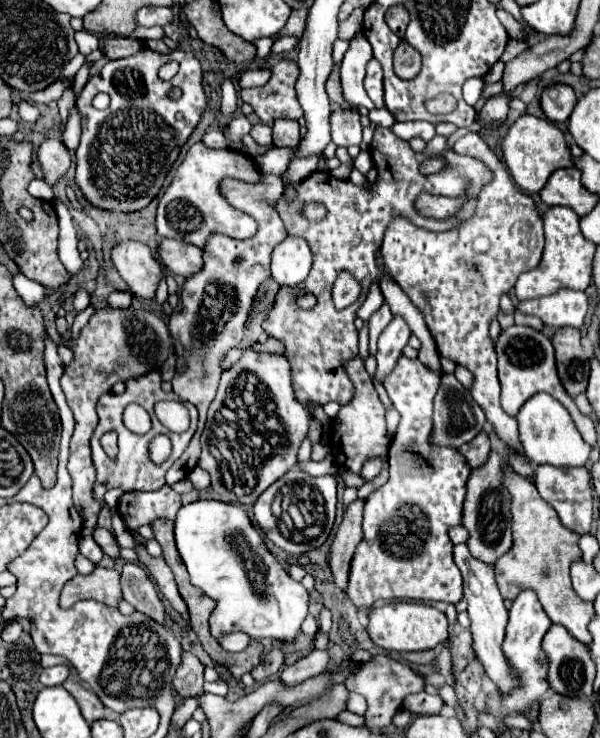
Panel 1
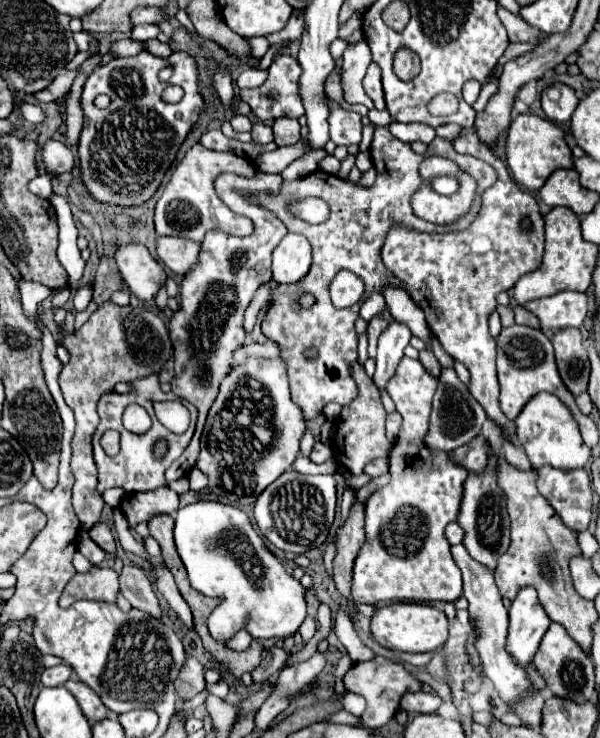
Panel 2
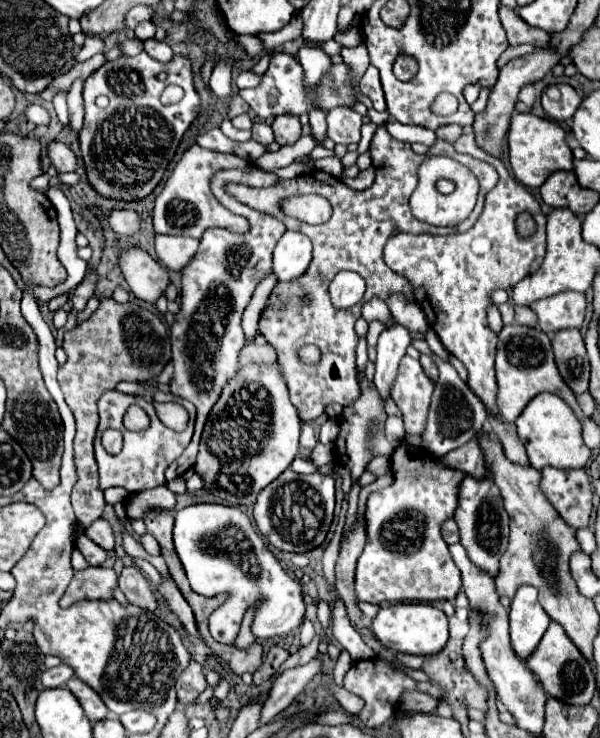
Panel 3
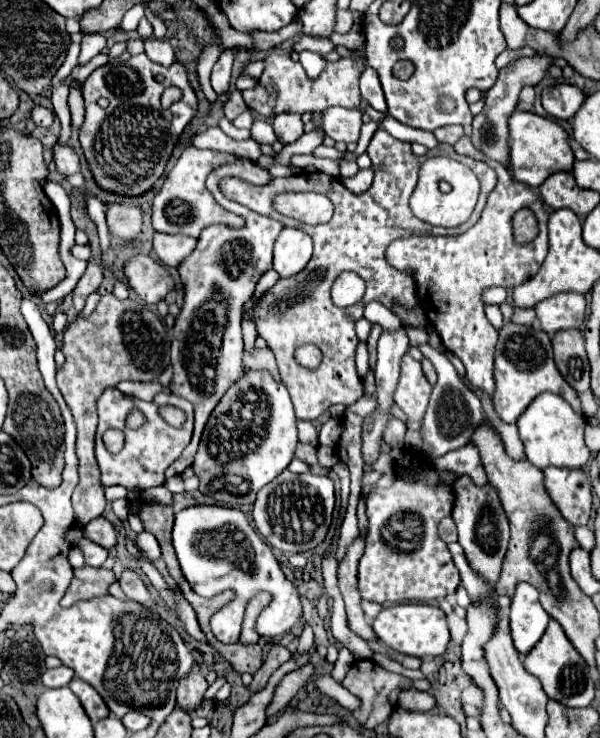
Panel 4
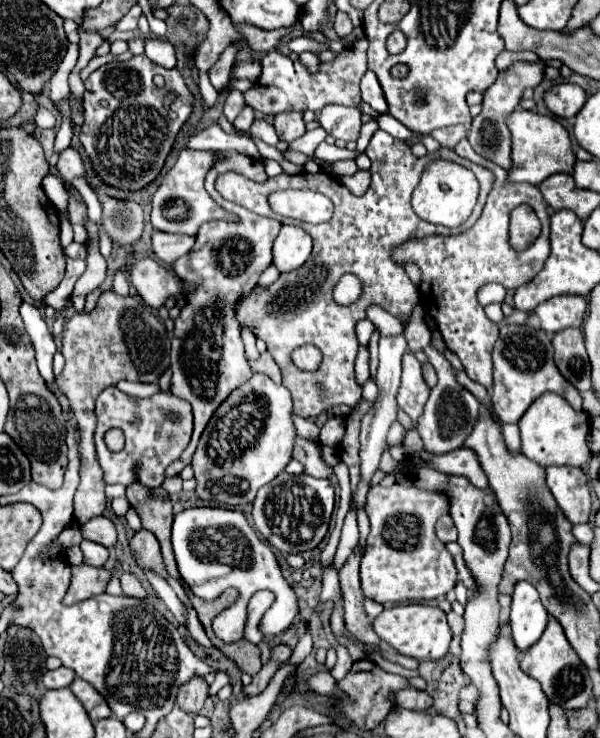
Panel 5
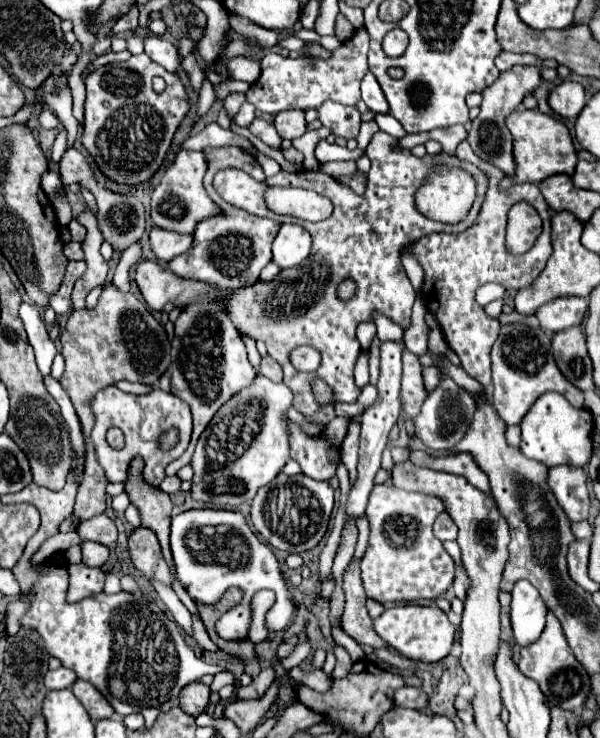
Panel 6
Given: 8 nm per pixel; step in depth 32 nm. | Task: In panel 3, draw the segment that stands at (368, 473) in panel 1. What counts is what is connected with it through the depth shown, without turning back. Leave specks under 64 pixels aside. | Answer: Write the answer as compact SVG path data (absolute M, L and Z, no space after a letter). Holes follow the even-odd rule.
M378 456L378 458L374 458L374 460L366 466L366 470L372 472L372 474L376 474L376 476L384 476L386 472L390 472L390 460L388 460L386 456Z

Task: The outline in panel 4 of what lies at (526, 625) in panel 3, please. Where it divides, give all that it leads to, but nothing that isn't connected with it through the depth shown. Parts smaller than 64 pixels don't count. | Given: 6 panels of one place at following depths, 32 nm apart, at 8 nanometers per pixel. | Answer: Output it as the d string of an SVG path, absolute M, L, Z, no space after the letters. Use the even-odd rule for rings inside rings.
M518 584L510 606L510 632L518 654L526 656L542 638L550 616L540 616L538 594L528 584Z

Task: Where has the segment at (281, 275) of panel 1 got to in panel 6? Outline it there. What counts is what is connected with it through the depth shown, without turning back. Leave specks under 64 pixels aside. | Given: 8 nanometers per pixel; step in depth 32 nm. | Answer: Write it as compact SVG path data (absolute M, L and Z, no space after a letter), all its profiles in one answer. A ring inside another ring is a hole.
M282 224L274 240L272 254L280 270L300 266L310 254L310 234L300 224Z

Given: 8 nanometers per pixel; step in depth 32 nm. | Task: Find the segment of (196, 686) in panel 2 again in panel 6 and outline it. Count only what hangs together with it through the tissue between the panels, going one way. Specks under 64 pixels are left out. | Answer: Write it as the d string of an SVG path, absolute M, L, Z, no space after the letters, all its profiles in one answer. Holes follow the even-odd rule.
M194 680L192 684L184 686L180 690L180 698L178 698L178 704L184 712L188 712L190 716L198 716L204 712L206 708L206 702L208 702L208 696L210 696L210 688L200 682L200 680Z

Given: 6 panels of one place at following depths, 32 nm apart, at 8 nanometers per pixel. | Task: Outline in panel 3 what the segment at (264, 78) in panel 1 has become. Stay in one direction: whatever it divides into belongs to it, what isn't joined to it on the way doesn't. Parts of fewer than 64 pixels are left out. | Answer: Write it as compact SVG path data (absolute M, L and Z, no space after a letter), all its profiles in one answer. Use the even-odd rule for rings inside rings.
M244 70L240 76L238 76L238 88L254 88L262 82L262 74L256 74L252 70Z

